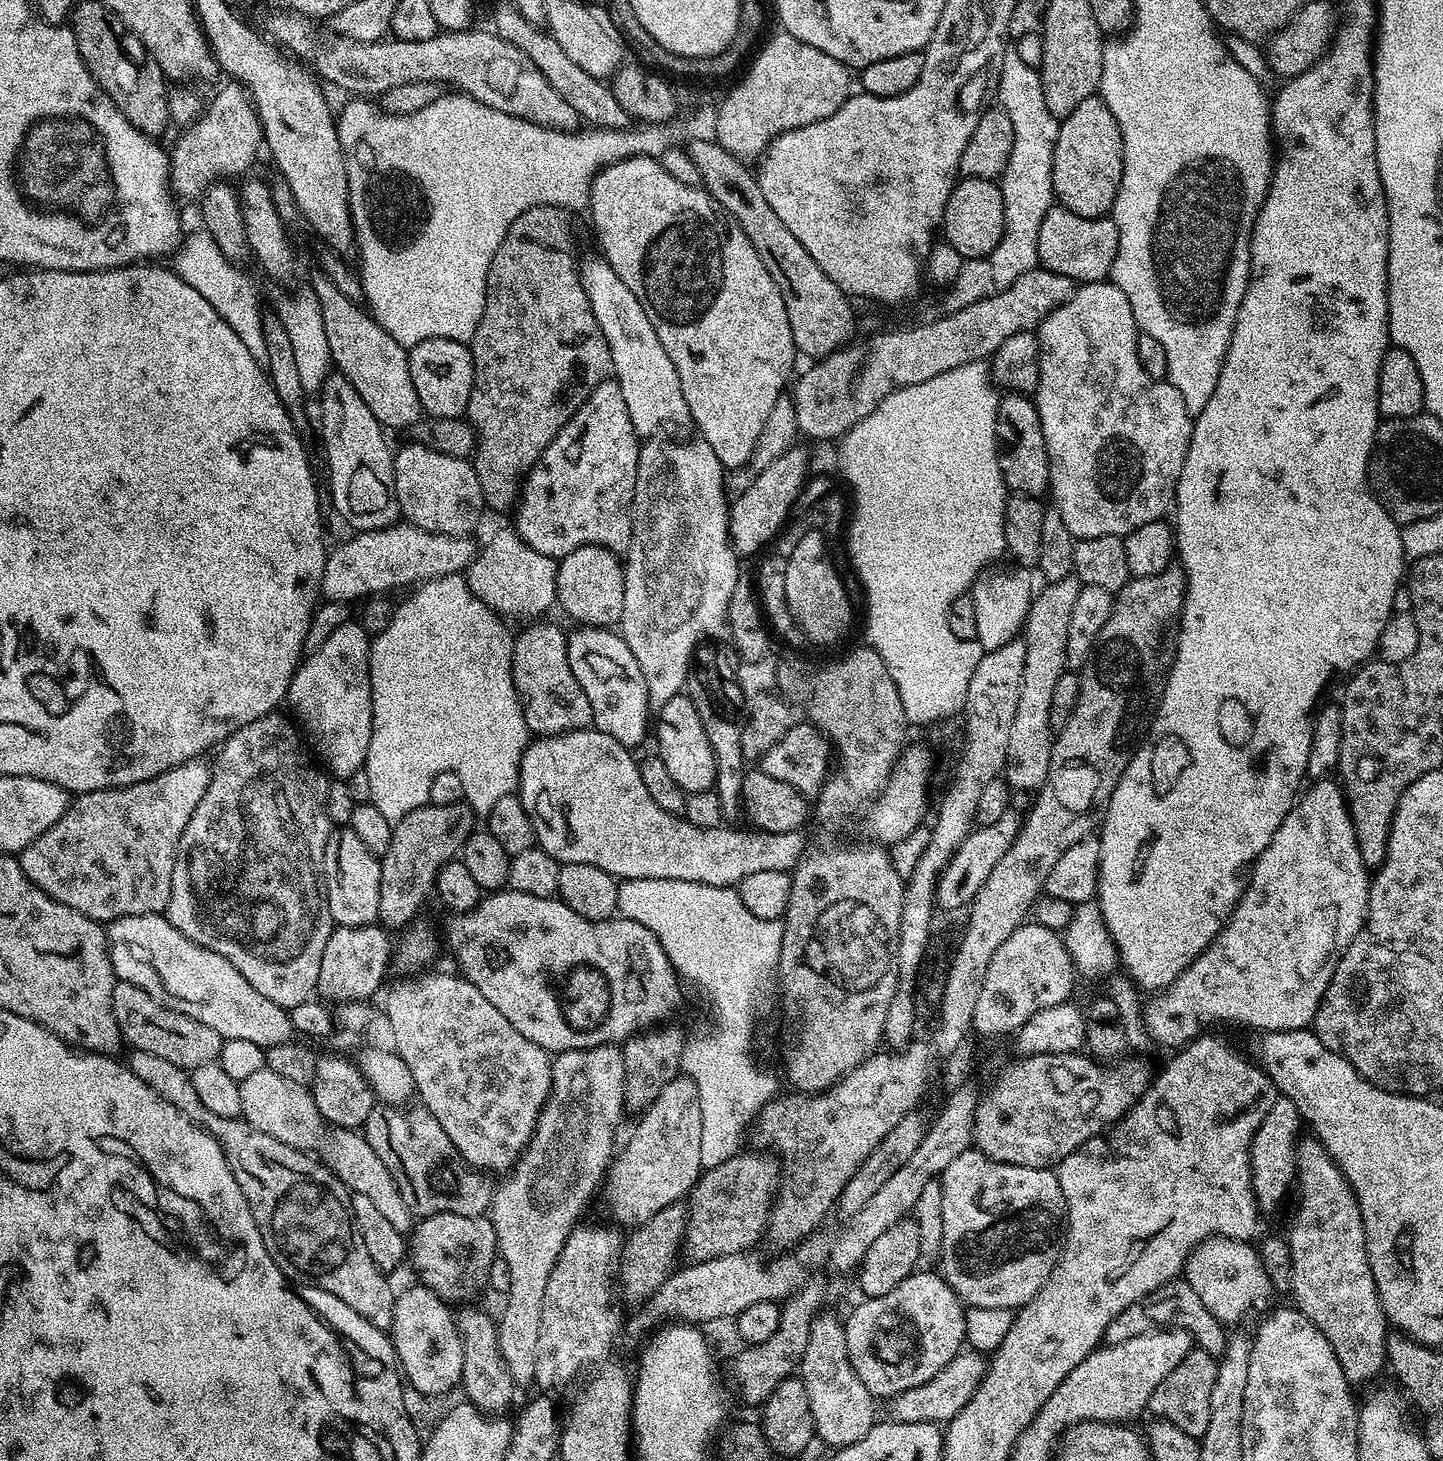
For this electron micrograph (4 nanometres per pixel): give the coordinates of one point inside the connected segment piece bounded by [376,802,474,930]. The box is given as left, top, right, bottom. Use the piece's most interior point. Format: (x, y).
(429, 837)

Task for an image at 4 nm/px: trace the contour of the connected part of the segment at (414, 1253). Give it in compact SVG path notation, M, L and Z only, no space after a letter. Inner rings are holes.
M434 1214L433 1216L425 1216L415 1225L414 1233L416 1232L416 1245L411 1245L410 1248L410 1264L412 1260L412 1268L417 1272L419 1283L422 1283L427 1288L432 1288L434 1294L441 1296L443 1300L455 1302L455 1300L464 1300L460 1302L468 1302L471 1296L476 1296L480 1292L480 1287L488 1280L488 1271L492 1268L492 1263L497 1263L498 1249L496 1247L496 1231L492 1225L491 1219L481 1218L479 1216L463 1216L462 1214Z

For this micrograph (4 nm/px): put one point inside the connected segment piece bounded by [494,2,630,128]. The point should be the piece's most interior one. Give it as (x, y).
(593, 100)

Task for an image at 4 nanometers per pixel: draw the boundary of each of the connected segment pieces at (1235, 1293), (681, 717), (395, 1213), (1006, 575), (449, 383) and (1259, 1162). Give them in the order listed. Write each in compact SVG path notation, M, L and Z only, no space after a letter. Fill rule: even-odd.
M1217 1234L1197 1244L1186 1261L1187 1287L1198 1294L1198 1298L1202 1298L1202 1306L1206 1306L1216 1320L1227 1321L1228 1308L1244 1307L1252 1287L1265 1283L1261 1253L1257 1249L1255 1252L1252 1246L1247 1240L1235 1240Z
M686 694L675 696L670 698L670 702L666 702L666 706L658 709L658 716L660 716L660 721L657 724L655 721L654 724L654 740L656 736L656 744L660 747L657 748L658 755L662 758L662 762L666 762L666 770L670 770L674 782L678 782L678 786L682 786L685 794L709 791L716 783L716 759L714 750L706 738L702 718L698 718L698 710L694 710L694 702Z
M332 1128L329 1134L330 1138L325 1137L318 1148L319 1153L321 1151L324 1154L323 1163L345 1184L349 1193L366 1194L366 1198L370 1198L370 1202L378 1206L378 1210L389 1220L390 1226L394 1226L394 1230L407 1233L413 1227L414 1213L404 1201L390 1170L386 1170L383 1165L382 1158L374 1154L370 1142L366 1142L366 1138L359 1131L350 1128Z
M1000 566L983 568L970 589L974 602L974 618L978 622L978 634L975 640L980 643L980 647L985 652L998 650L1002 646L1006 646L1006 642L1015 640L1021 635L1034 595L1033 573L1029 569L1019 566L996 567Z
M426 338L426 342L418 342L414 347L408 349L408 361L410 362L410 379L414 381L414 390L418 394L418 402L421 409L431 419L460 418L467 413L470 390L474 386L472 349L467 343L450 338Z
M1277 1095L1274 1106L1268 1108L1266 1118L1252 1139L1252 1192L1256 1195L1259 1211L1272 1212L1298 1176L1296 1160L1296 1135L1300 1132L1302 1117L1300 1107L1290 1098Z

